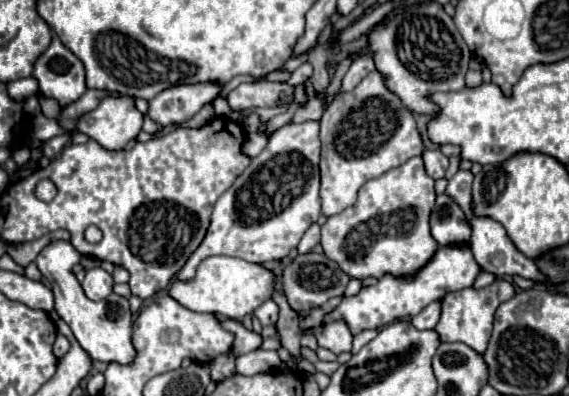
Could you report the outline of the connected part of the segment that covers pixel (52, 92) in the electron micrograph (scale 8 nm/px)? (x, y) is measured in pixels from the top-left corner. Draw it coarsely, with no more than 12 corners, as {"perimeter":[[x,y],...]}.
{"perimeter":[[57,36],[35,60],[39,94],[61,108],[87,92],[83,62]]}

